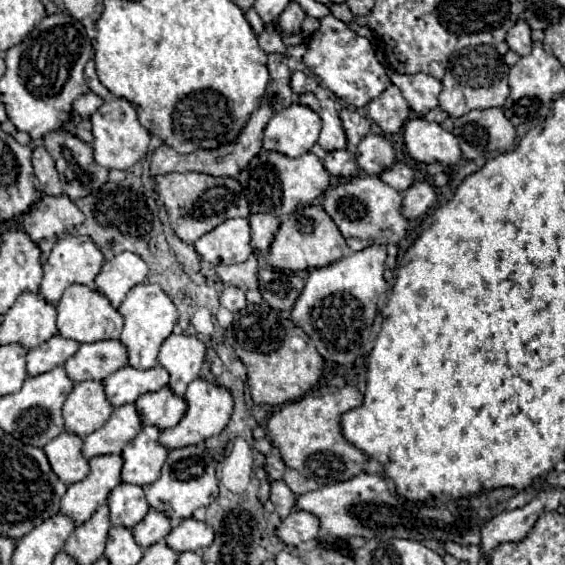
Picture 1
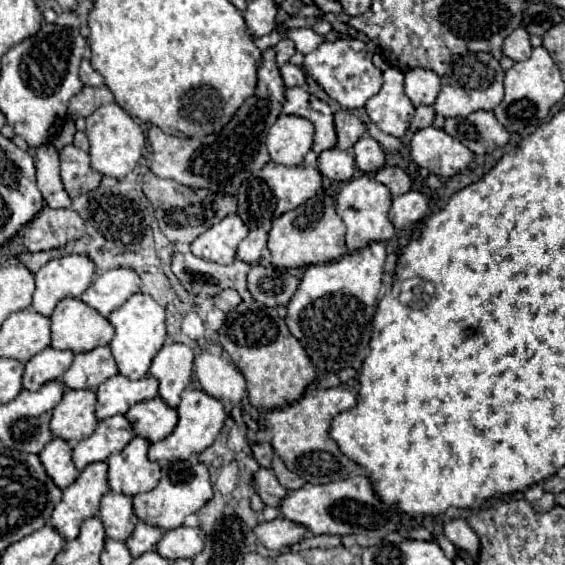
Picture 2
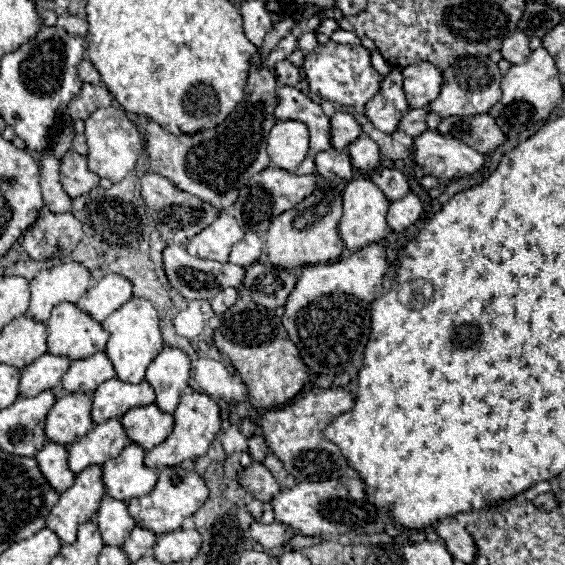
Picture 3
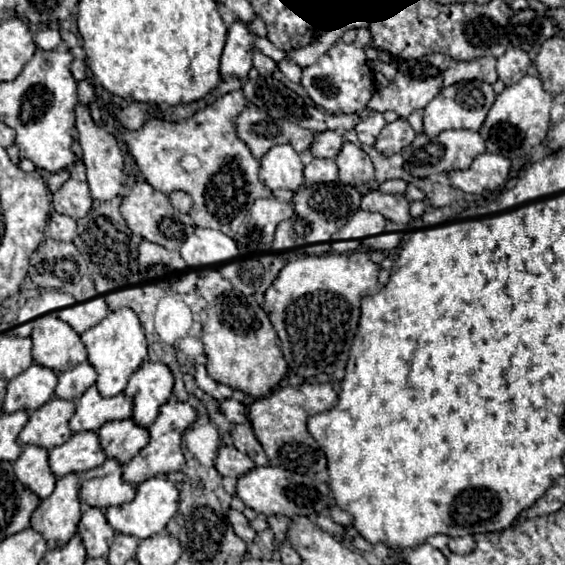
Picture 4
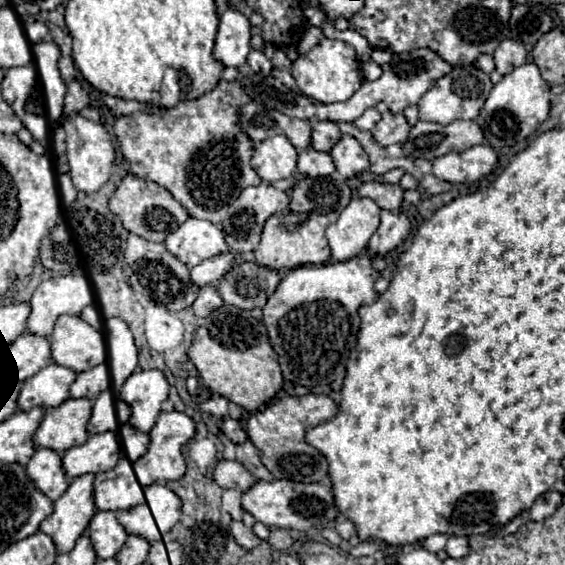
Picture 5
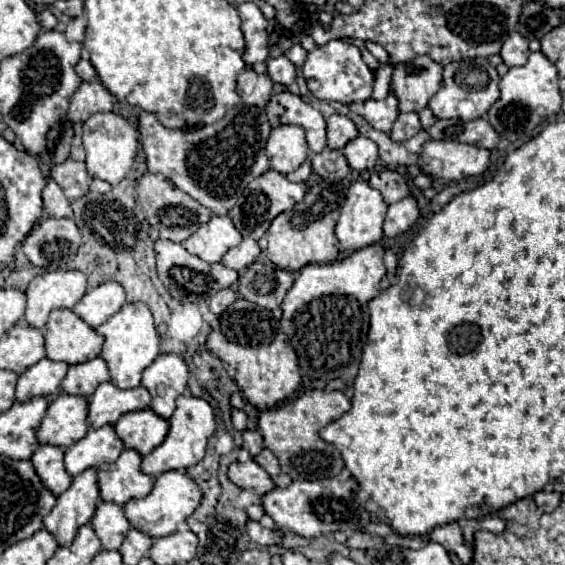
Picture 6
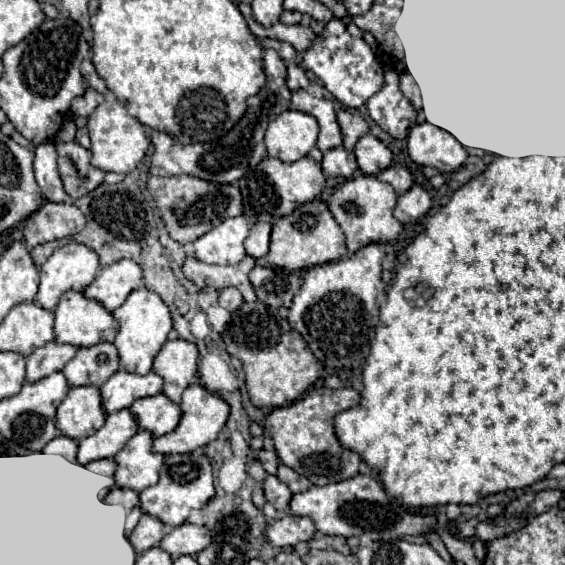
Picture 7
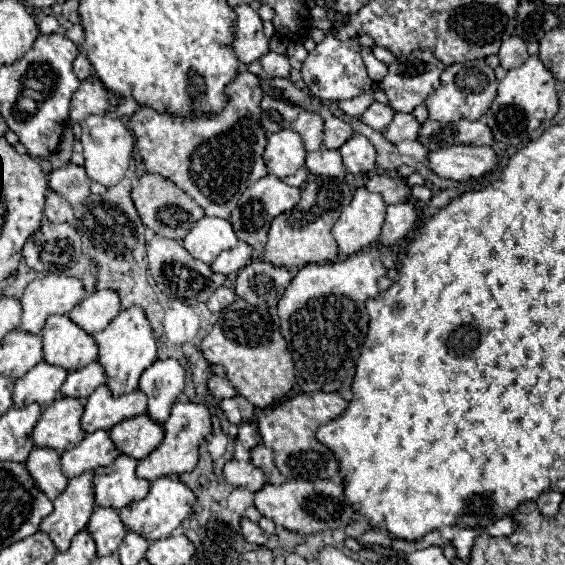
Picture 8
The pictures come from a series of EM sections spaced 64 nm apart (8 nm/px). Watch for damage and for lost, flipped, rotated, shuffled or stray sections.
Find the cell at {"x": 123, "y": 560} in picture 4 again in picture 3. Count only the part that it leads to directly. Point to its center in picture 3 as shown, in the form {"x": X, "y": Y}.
{"x": 142, "y": 541}

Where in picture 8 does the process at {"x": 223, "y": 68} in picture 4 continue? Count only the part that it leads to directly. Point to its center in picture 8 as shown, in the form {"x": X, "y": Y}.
{"x": 248, "y": 43}

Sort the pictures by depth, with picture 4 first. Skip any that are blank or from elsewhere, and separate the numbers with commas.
4, 5, 8, 6, 3, 2, 7, 1

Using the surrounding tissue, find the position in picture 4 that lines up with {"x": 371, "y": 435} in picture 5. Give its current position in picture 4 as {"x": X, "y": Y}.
{"x": 375, "y": 426}

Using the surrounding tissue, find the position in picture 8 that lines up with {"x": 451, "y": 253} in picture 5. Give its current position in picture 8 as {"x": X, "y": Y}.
{"x": 457, "y": 251}

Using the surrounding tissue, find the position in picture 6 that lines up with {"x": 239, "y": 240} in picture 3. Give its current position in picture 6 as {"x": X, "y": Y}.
{"x": 239, "y": 240}

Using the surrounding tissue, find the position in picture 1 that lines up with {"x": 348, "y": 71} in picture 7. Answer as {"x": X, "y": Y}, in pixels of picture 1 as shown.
{"x": 348, "y": 71}

